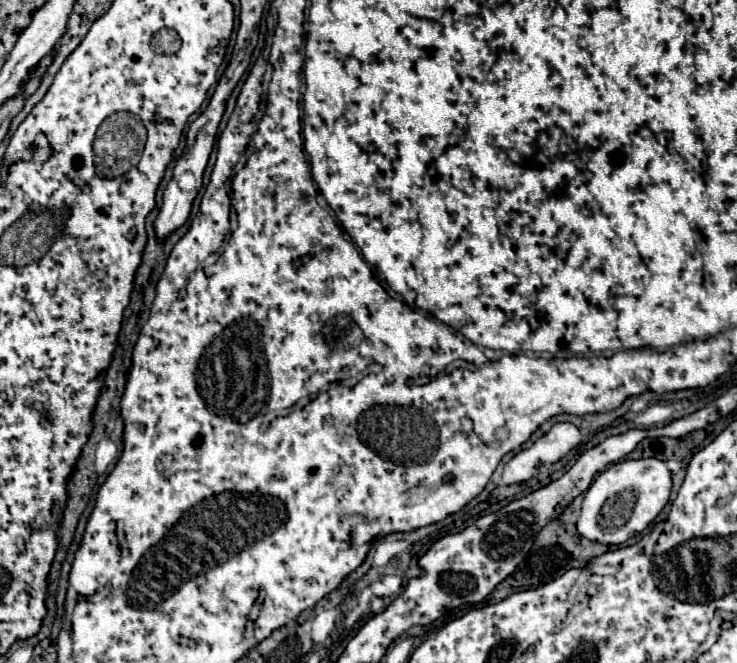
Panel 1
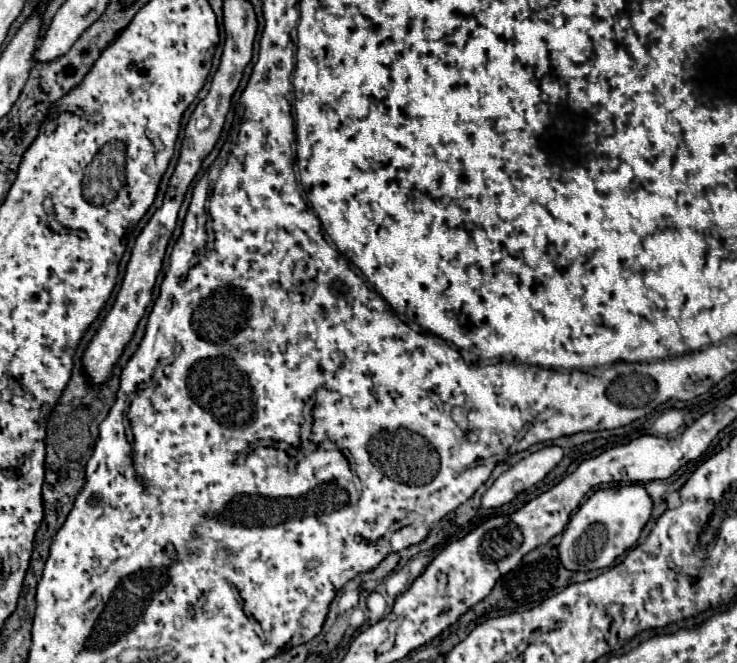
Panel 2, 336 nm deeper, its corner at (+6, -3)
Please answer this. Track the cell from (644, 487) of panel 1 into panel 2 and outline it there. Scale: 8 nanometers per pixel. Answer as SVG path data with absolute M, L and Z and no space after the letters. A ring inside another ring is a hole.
M621 484L597 490L583 506L579 506L579 510L571 516L567 528L563 530L559 544L561 564L571 572L609 568L617 556L621 556L637 542L643 526L651 516L651 508L653 502L647 496L645 488L639 484Z

